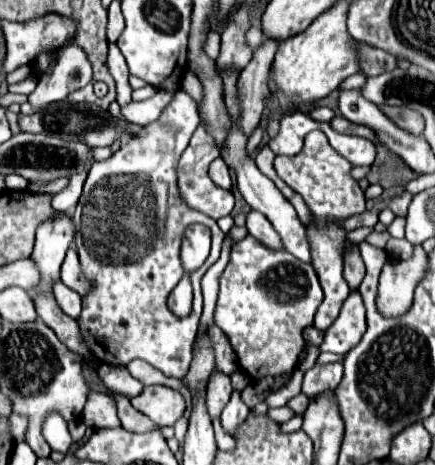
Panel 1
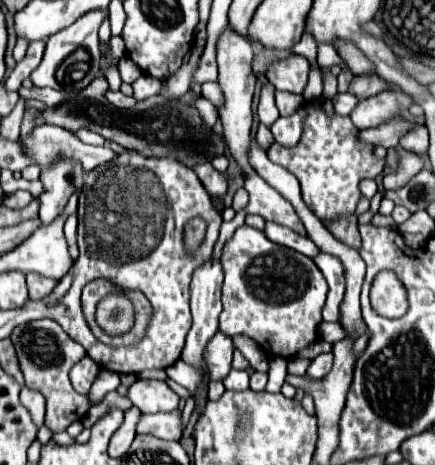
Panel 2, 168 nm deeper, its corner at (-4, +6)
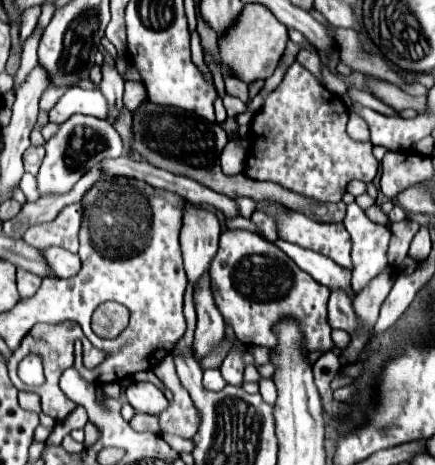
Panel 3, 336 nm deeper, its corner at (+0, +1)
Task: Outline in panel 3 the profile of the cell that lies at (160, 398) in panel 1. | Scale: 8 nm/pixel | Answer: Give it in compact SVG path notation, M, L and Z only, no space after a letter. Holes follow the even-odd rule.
M131 383L127 387L127 401L137 413L147 415L159 415L167 409L167 399L161 389L157 389L153 383Z

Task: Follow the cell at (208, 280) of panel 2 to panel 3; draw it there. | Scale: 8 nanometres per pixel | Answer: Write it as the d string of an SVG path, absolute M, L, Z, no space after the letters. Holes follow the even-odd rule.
M187 203L185 223L181 231L181 249L187 279L197 291L203 275L211 269L211 261L219 249L221 227L215 213Z

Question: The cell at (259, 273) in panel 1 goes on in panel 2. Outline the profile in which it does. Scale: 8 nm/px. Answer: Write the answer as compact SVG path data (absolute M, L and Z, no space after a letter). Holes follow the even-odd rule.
M247 224L239 226L233 236L225 242L221 264L225 272L223 288L221 288L221 300L223 300L223 312L219 316L219 328L229 334L245 334L253 338L269 356L281 356L291 358L299 350L307 348L319 338L319 324L321 324L321 310L323 302L327 300L327 282L323 274L319 274L319 268L315 262L295 250L287 250L285 246L279 246L271 242L261 230L255 230Z

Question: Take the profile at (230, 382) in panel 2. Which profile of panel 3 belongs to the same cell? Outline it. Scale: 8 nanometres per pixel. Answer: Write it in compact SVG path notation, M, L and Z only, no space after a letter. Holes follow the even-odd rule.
M229 353L227 357L225 357L225 361L221 363L221 375L223 375L223 379L229 383L229 385L241 385L243 383L243 369L245 369L245 365L243 365L243 353Z

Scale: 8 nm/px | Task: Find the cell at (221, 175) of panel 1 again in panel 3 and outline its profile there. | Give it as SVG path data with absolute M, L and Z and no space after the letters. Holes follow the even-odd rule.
M227 143L227 147L223 149L223 155L221 155L221 167L223 167L223 173L225 175L235 175L235 173L243 173L245 169L245 159L247 159L247 153L239 147L239 143Z

